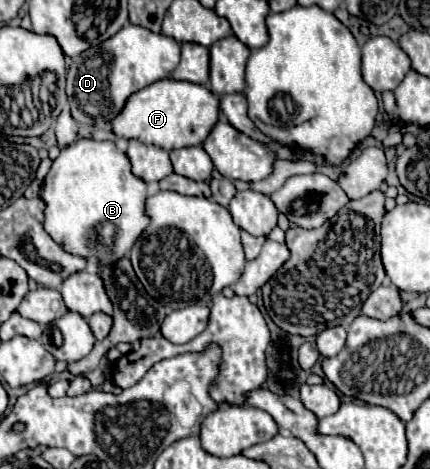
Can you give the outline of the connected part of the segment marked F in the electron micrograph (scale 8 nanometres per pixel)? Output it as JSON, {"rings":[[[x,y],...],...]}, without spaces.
{"rings":[[[167,77],[133,93],[125,109],[113,119],[113,131],[119,137],[141,139],[143,143],[151,143],[167,151],[201,145],[213,125],[219,121],[221,111],[217,111],[217,99],[219,97],[213,95],[205,85],[185,83]]]}

